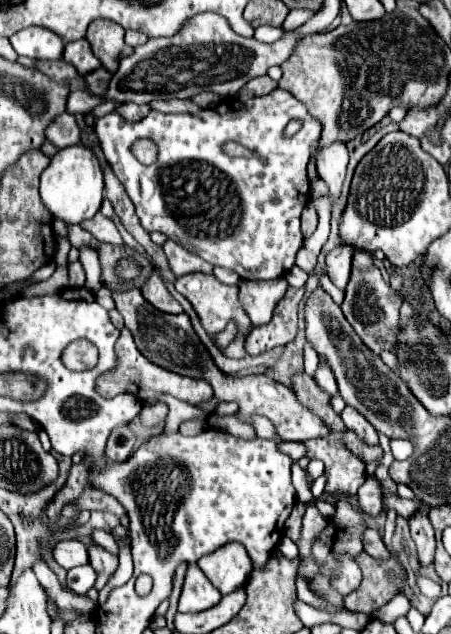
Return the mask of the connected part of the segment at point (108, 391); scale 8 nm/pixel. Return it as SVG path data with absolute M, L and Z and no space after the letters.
M127 328L121 330L121 336L115 344L115 354L117 354L117 364L111 372L105 372L99 376L99 382L97 382L97 390L103 398L115 398L117 394L133 394L139 402L151 402L155 400L159 394L171 394L173 398L177 400L183 400L183 402L189 402L189 404L201 404L201 402L207 402L213 398L213 390L207 382L203 380L195 380L195 378L187 378L187 376L179 376L179 374L173 374L169 370L163 370L159 366L155 366L153 362L149 362L135 346L133 342L133 336Z

